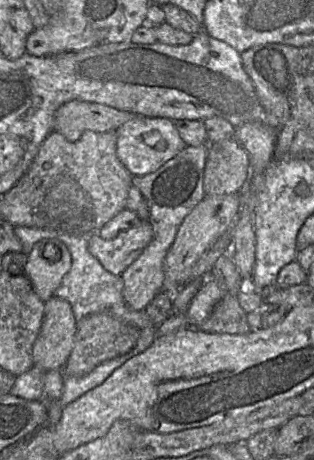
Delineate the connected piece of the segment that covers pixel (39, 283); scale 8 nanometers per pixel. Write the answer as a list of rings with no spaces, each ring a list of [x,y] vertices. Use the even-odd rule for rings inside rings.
[[[44,238],[32,246],[24,268],[24,275],[30,280],[38,297],[47,301],[54,295],[63,276],[71,268],[71,255],[66,245],[57,238]],[[46,245],[55,245],[60,252],[60,258],[50,261],[44,258],[42,252]]]

